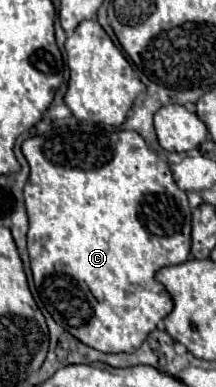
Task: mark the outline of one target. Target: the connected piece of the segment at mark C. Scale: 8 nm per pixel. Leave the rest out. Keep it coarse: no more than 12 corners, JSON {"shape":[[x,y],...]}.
{"shape":[[133,130],[23,142],[27,248],[53,320],[135,352],[191,208]]}

